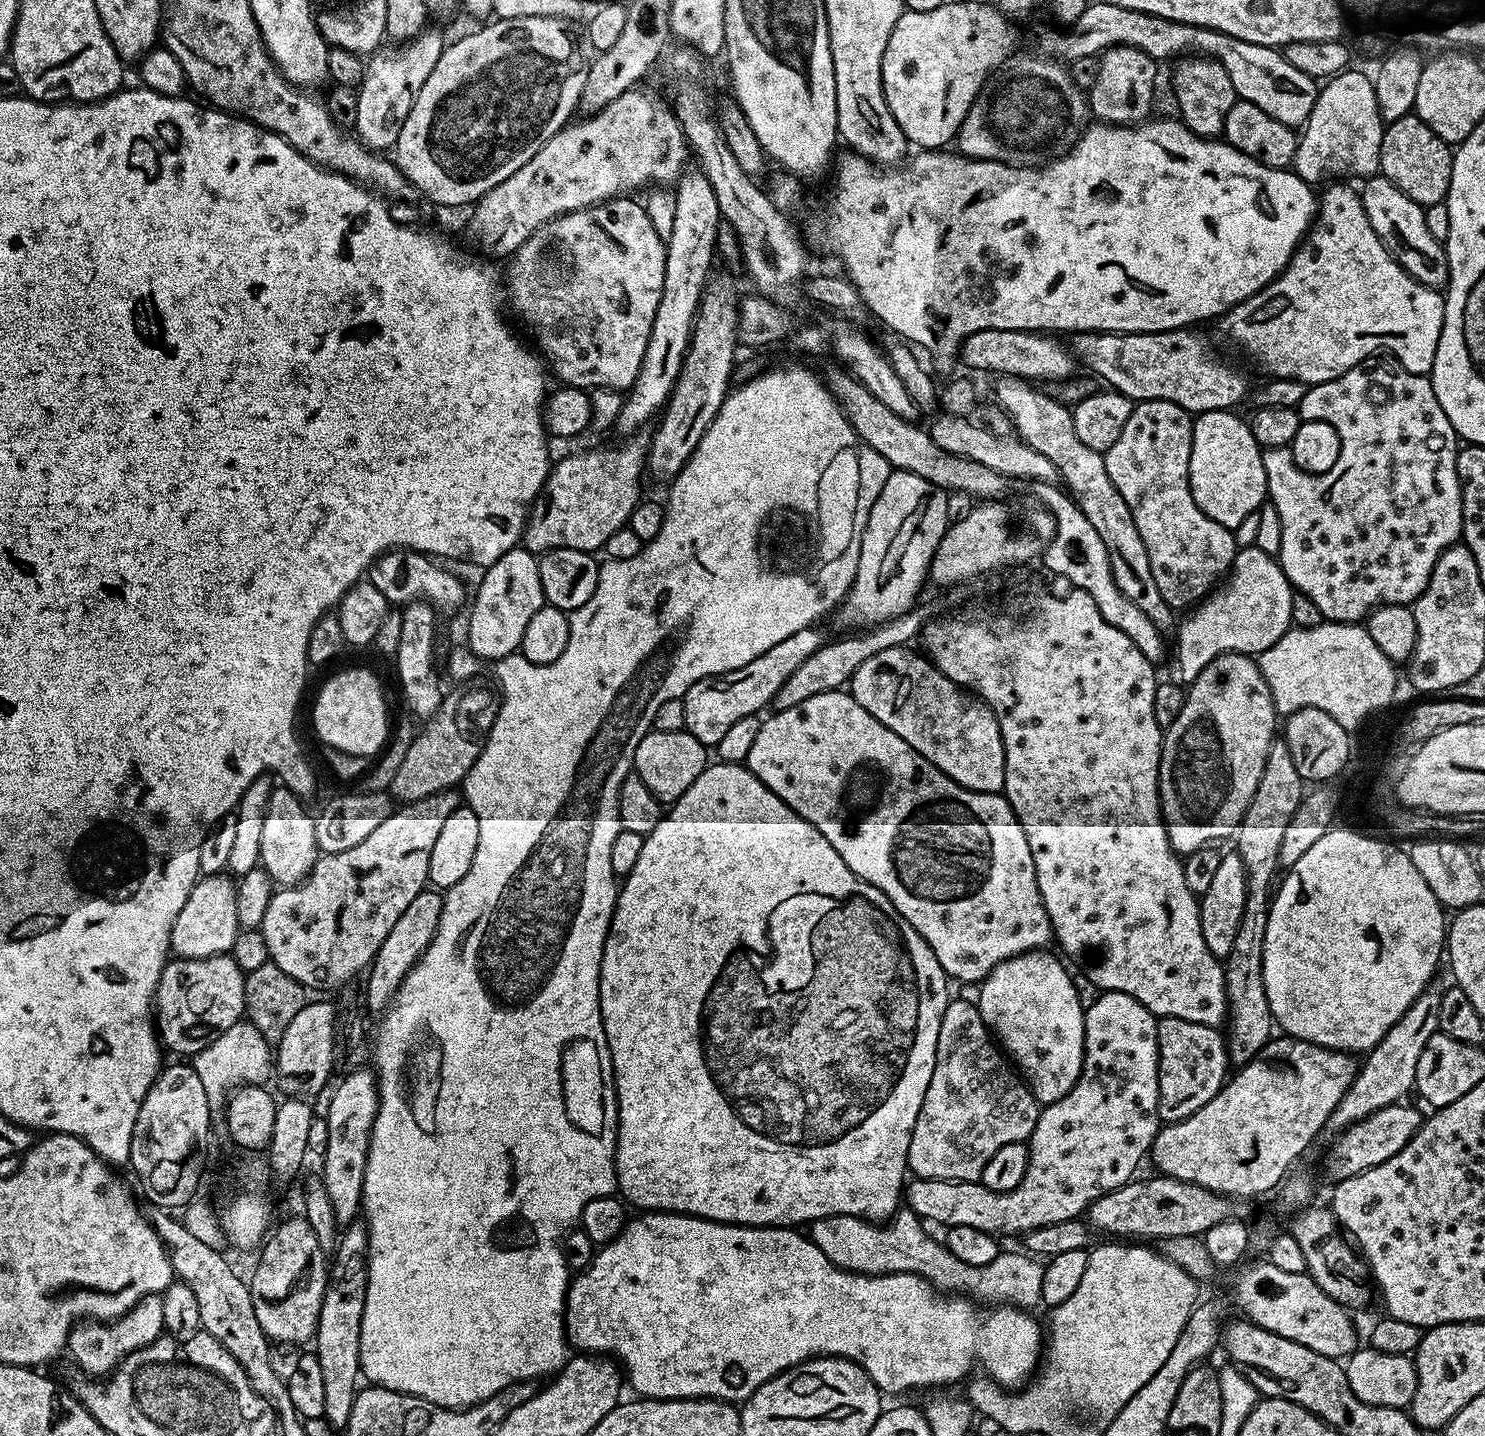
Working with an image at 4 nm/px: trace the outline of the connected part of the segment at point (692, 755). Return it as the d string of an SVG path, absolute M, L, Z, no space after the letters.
M649 730L634 750L632 759L634 775L642 778L646 786L650 786L650 794L654 794L654 798L658 798L661 805L671 806L678 798L682 798L682 794L686 794L686 790L690 790L698 774L702 774L708 767L710 763L708 752L706 745L698 742L698 738L694 738L694 734L689 732Z

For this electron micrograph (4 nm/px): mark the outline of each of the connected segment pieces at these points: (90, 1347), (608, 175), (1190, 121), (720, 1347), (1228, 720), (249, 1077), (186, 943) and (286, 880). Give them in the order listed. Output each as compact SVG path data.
M153 1294L142 1298L135 1308L115 1322L80 1322L68 1333L67 1351L72 1352L77 1364L92 1378L104 1378L116 1371L120 1361L138 1349L152 1344L165 1335L162 1314L163 1295Z
M631 88L601 111L583 117L582 121L570 122L551 136L506 182L494 186L471 205L472 217L468 220L468 236L480 244L481 253L515 253L547 221L574 209L591 208L596 204L620 198L627 188L640 189L649 179L654 184L672 184L683 173L684 160L690 156L690 148L677 121L676 113L650 88Z
M1189 55L1175 61L1176 69L1172 72L1172 96L1176 99L1179 119L1194 134L1216 138L1223 133L1226 114L1230 114L1230 106L1238 99L1234 90L1234 82L1230 82L1230 74L1219 62L1206 56Z
M651 1210L645 1211L643 1214L636 1216L625 1223L622 1229L609 1244L603 1245L593 1255L592 1261L589 1262L587 1268L579 1269L571 1277L568 1285L568 1297L564 1303L564 1331L566 1339L573 1349L579 1350L584 1354L607 1354L609 1357L615 1358L622 1365L623 1375L632 1383L632 1388L637 1397L647 1398L649 1400L726 1400L729 1402L743 1402L750 1398L750 1394L754 1394L754 1390L758 1390L758 1386L762 1386L770 1378L774 1378L778 1374L782 1374L788 1368L793 1368L799 1364L805 1364L808 1360L814 1360L818 1356L838 1356L846 1360L853 1360L859 1368L864 1369L864 1373L874 1381L881 1393L888 1392L908 1392L911 1388L932 1388L928 1390L936 1390L939 1384L956 1384L968 1371L972 1368L972 1363L977 1360L984 1367L984 1376L991 1378L1005 1390L1017 1389L1023 1385L1037 1371L1038 1365L1042 1360L1042 1349L1046 1344L1046 1336L1042 1331L1042 1324L1032 1317L1031 1311L1015 1306L980 1306L977 1307L969 1297L963 1294L945 1294L941 1289L935 1288L923 1276L915 1276L909 1272L895 1272L894 1274L882 1274L881 1276L866 1276L862 1272L848 1272L845 1268L834 1266L834 1262L830 1262L830 1258L826 1258L826 1254L822 1254L822 1250L818 1250L818 1246L814 1246L814 1242L807 1235L804 1236L803 1231L797 1230L792 1226L782 1228L753 1228L751 1224L723 1224L717 1220L703 1220L701 1216L683 1216L681 1212L654 1212Z
M1243 652L1222 654L1210 661L1198 676L1187 685L1182 710L1178 710L1178 718L1174 718L1172 725L1163 733L1160 746L1160 810L1164 814L1164 825L1168 831L1168 840L1172 844L1172 848L1181 857L1186 857L1199 848L1207 848L1213 842L1220 842L1216 840L1224 840L1227 836L1229 839L1239 828L1240 820L1246 814L1246 810L1254 798L1254 790L1258 790L1258 782L1262 778L1262 770L1266 766L1266 754L1274 743L1275 736L1272 735L1275 732L1277 735L1276 720L1278 721L1278 713L1270 695L1270 686L1266 682L1266 678L1262 678L1257 661L1251 655Z
M251 1022L230 1026L217 1040L210 1042L194 1057L194 1067L202 1086L206 1089L206 1102L216 1114L227 1105L230 1093L241 1084L263 1085L272 1072L272 1048L269 1039L256 1029Z
M228 874L201 875L186 898L186 906L178 914L172 927L171 951L185 960L223 956L231 953L234 938L242 930L238 922L237 881Z
M287 786L273 787L263 823L259 867L265 868L270 878L280 886L300 883L308 877L318 859L318 849L314 842L316 821L313 813L308 813L299 799L303 800Z

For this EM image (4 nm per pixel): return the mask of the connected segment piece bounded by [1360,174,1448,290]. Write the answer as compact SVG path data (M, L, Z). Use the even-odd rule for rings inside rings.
M1383 174L1367 177L1360 188L1360 200L1370 226L1392 253L1392 258L1419 283L1437 290L1443 289L1448 282L1448 254L1441 241L1430 238L1430 229L1426 227L1425 205L1406 198Z

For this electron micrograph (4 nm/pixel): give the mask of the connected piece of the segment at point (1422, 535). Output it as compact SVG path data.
M1361 366L1352 368L1346 374L1340 375L1330 382L1318 383L1311 385L1306 394L1303 395L1302 402L1298 405L1298 411L1301 421L1320 420L1329 422L1338 431L1340 440L1340 448L1338 454L1338 462L1334 462L1334 466L1330 466L1330 470L1326 470L1322 474L1314 474L1313 472L1304 472L1294 462L1291 447L1287 448L1266 448L1263 449L1264 457L1262 458L1262 466L1266 466L1266 482L1268 483L1268 500L1278 510L1278 518L1282 518L1282 546L1280 547L1280 555L1278 557L1280 568L1286 574L1286 578L1292 583L1293 589L1297 593L1310 598L1310 602L1314 602L1314 606L1318 606L1318 610L1322 610L1325 621L1335 622L1337 624L1354 624L1363 621L1368 613L1374 608L1379 608L1381 604L1406 604L1415 605L1417 598L1426 590L1426 586L1430 582L1430 574L1434 570L1434 566L1438 562L1438 558L1447 548L1451 548L1453 544L1461 539L1462 529L1464 527L1464 519L1462 518L1462 498L1460 497L1461 482L1458 478L1458 470L1456 469L1456 454L1458 451L1458 437L1454 426L1450 422L1450 418L1446 418L1446 410L1442 410L1442 406L1438 406L1438 398L1434 394L1434 386L1428 376L1419 376L1413 372L1403 370L1395 370L1391 372L1388 368L1368 368L1369 366Z

